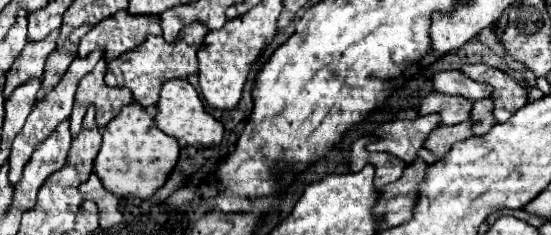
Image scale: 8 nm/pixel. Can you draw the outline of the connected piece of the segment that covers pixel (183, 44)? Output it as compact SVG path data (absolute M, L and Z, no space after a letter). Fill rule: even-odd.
M196 22L190 26L184 26L180 32L180 40L168 44L162 36L148 36L140 48L134 48L132 52L118 56L116 60L108 62L108 72L106 72L106 84L108 86L120 86L120 88L130 88L134 92L134 98L138 104L154 106L158 102L158 94L164 82L172 78L188 78L190 74L196 72L198 60L196 60L196 50L202 44L208 28L204 24Z

